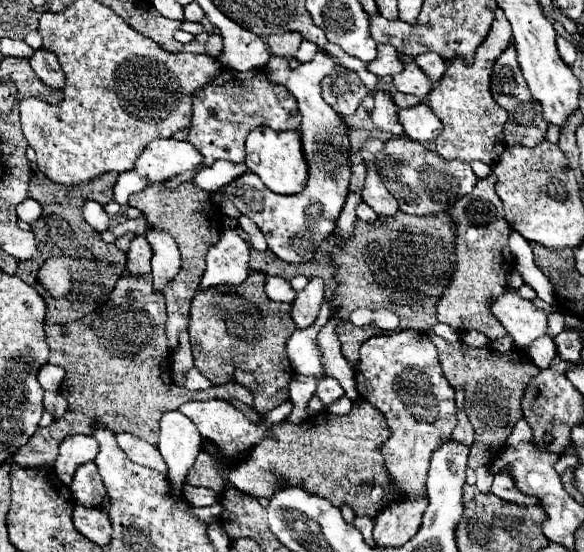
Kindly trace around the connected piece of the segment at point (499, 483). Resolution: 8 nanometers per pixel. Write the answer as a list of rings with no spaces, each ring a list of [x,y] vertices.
[[[500,470],[494,476],[492,492],[498,498],[502,498],[506,502],[512,502],[512,504],[518,504],[518,506],[534,506],[534,504],[540,504],[540,500],[536,496],[528,496],[528,494],[524,494],[524,492],[520,492],[516,488],[516,482],[514,482],[510,470]]]

